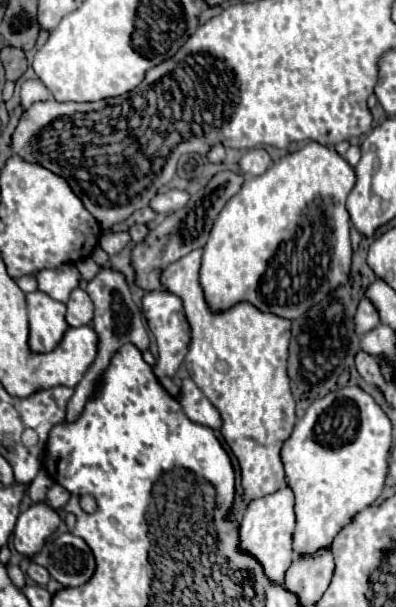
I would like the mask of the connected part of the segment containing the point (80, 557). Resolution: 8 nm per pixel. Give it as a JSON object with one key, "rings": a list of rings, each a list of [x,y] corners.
{"rings":[[[64,533],[44,545],[44,549],[34,557],[38,565],[44,565],[52,579],[60,581],[64,587],[80,587],[90,581],[96,571],[96,561],[84,539]]]}

